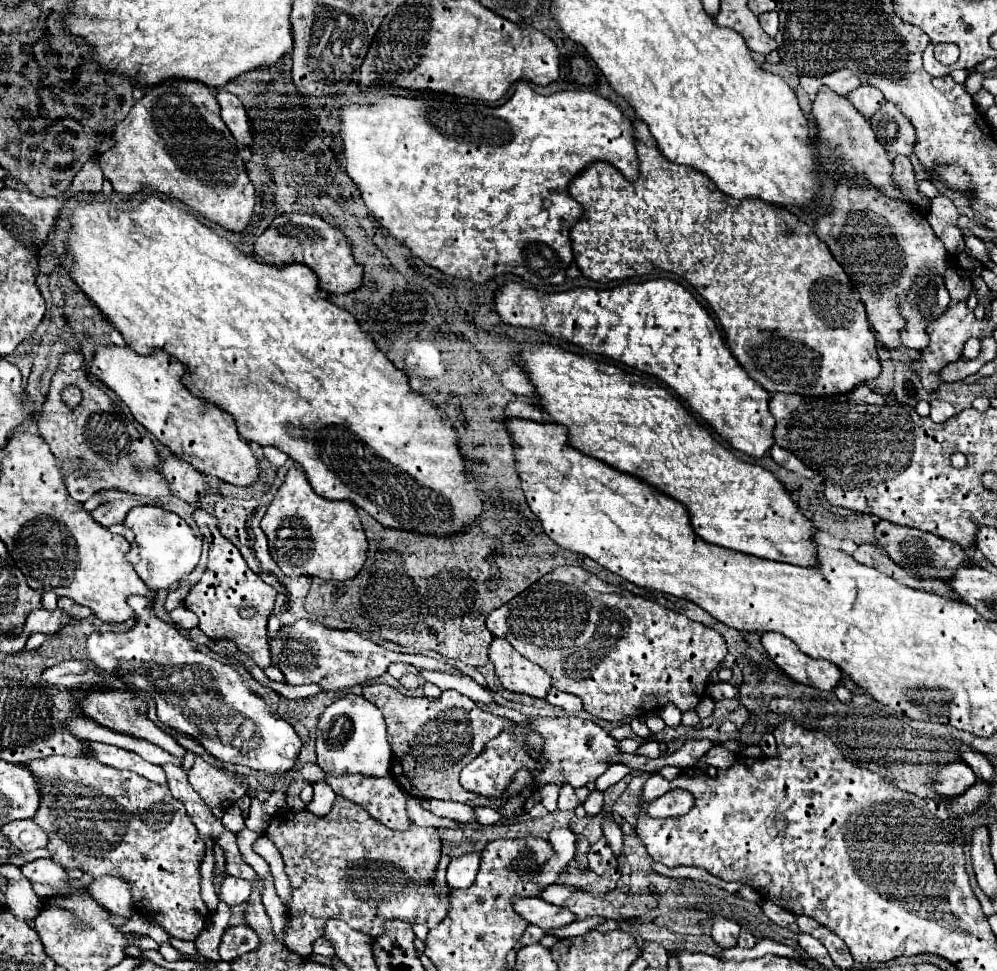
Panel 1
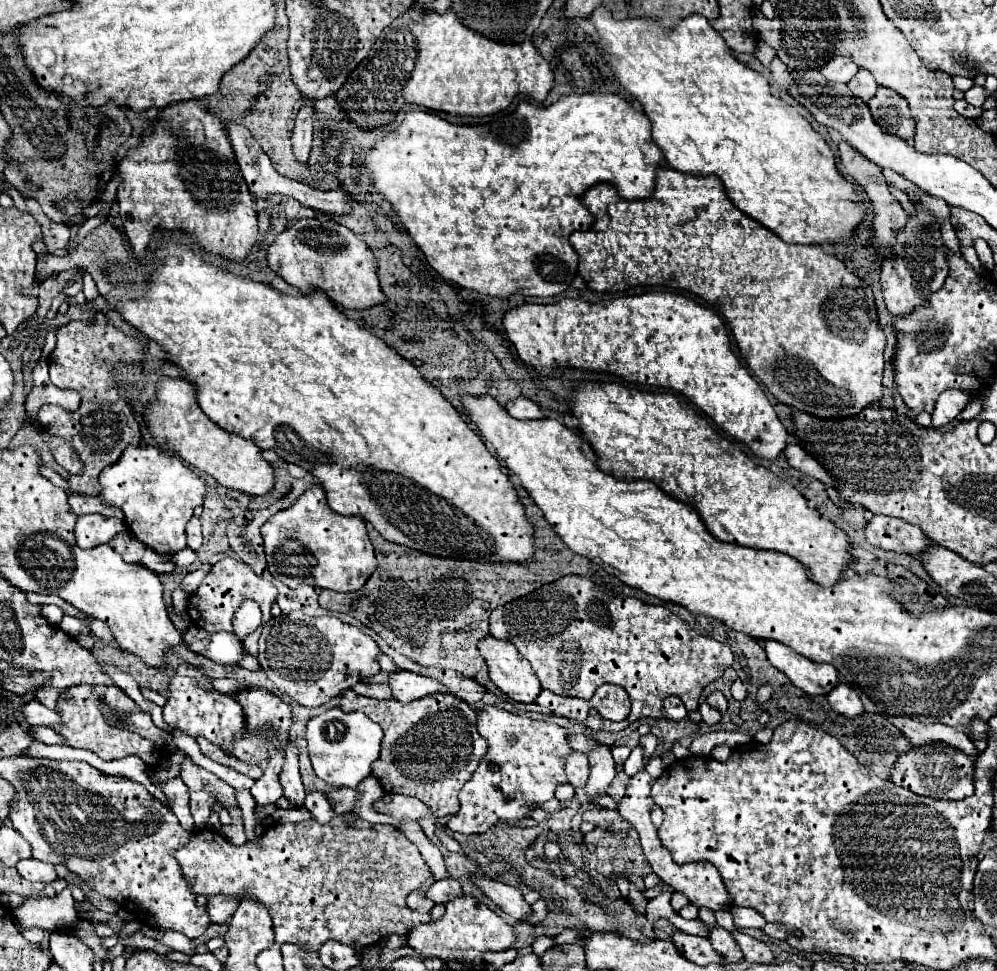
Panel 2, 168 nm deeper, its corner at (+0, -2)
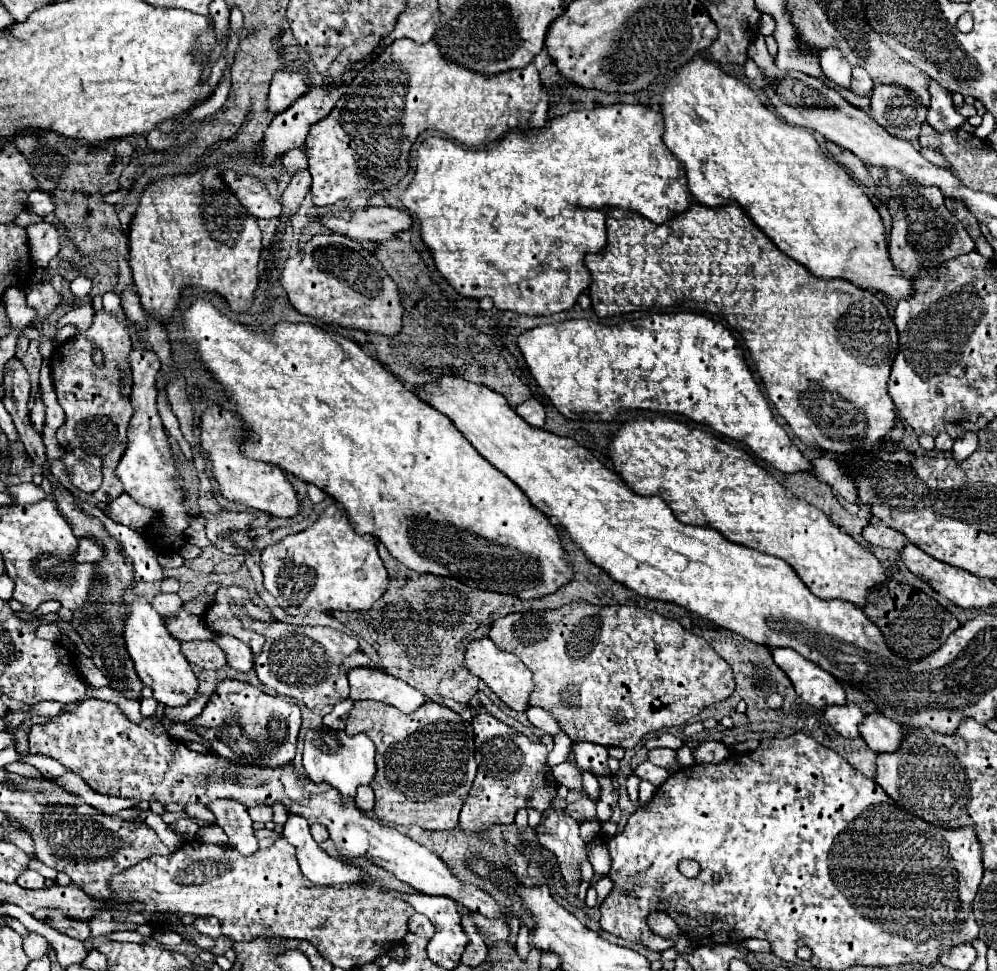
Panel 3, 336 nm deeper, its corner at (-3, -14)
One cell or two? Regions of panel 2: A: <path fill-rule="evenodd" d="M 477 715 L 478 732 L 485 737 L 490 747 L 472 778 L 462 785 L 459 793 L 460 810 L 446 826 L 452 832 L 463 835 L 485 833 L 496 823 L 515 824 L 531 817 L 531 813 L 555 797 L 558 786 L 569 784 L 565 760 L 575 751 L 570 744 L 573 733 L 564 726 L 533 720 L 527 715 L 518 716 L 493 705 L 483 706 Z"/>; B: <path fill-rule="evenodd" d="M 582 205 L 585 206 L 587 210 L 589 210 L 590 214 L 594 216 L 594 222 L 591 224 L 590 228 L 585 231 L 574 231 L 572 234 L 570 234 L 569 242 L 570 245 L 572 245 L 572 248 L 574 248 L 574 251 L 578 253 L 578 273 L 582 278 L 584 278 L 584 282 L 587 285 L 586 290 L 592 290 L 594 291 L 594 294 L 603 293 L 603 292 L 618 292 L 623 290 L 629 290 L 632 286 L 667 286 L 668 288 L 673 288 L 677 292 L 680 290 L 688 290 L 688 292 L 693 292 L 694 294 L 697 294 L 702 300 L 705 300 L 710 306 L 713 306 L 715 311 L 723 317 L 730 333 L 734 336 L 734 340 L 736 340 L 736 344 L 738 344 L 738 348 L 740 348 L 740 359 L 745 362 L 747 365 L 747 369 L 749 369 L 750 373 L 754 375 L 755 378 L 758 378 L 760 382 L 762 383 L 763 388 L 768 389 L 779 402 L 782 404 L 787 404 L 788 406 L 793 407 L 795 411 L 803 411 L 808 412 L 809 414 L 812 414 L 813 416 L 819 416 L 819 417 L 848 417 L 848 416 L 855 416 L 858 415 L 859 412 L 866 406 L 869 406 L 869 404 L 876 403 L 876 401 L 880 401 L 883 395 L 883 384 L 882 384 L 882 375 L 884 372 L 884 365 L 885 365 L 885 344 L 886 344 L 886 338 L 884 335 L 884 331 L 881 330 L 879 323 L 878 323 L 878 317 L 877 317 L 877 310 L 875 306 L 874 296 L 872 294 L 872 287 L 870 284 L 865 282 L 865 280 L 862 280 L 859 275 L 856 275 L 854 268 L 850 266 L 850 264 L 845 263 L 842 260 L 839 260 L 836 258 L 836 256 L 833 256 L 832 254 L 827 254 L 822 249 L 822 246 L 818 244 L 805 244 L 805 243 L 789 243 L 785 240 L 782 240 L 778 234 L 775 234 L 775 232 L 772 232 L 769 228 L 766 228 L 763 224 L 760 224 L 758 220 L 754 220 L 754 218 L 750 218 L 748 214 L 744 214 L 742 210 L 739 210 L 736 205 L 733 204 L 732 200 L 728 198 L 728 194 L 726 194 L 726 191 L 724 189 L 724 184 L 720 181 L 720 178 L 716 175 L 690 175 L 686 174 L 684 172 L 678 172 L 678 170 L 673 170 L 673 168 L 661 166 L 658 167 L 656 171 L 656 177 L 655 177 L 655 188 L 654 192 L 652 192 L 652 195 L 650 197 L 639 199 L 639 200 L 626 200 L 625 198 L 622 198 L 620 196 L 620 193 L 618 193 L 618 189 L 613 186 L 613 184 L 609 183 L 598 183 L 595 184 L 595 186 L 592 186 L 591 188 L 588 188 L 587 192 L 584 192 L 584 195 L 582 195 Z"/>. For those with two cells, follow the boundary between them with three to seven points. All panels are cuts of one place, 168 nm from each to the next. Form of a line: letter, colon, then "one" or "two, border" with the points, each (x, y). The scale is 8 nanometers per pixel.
A: one
B: one

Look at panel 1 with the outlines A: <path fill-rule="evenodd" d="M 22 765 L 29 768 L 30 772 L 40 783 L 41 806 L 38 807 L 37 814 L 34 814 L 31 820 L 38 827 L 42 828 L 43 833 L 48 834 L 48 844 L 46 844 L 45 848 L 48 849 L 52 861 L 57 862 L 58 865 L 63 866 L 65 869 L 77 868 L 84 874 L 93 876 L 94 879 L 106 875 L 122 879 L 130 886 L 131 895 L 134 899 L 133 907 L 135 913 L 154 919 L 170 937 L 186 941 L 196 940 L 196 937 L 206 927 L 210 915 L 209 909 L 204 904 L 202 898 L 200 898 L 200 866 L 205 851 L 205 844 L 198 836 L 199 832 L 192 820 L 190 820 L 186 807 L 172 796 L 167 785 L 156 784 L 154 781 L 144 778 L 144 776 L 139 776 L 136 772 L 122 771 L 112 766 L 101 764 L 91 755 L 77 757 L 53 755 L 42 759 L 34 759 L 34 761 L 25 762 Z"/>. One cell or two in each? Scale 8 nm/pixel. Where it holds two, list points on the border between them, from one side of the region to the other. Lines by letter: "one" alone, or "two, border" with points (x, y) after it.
A: one

